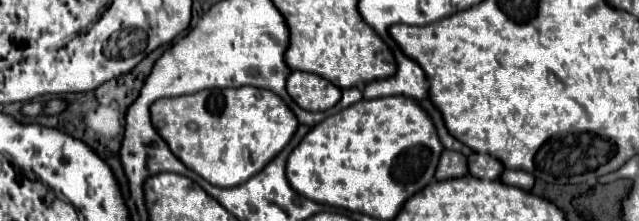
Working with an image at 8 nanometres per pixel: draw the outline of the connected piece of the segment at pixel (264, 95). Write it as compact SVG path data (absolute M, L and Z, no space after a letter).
M237 87L237 89L207 89L195 95L179 95L157 99L151 105L151 123L155 131L169 145L171 153L181 159L181 163L201 175L215 187L235 187L245 183L249 177L259 173L293 137L299 123L285 101L267 89L257 87Z

